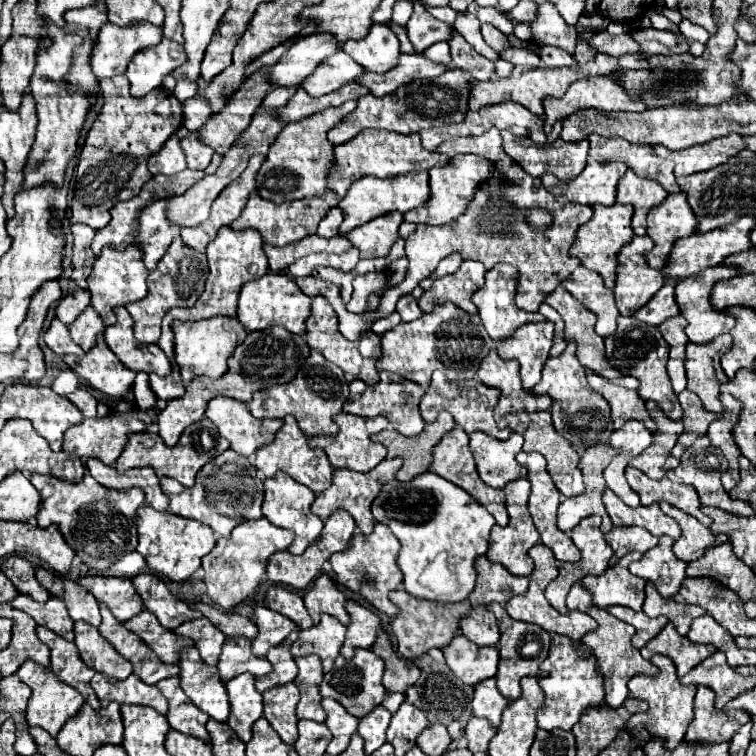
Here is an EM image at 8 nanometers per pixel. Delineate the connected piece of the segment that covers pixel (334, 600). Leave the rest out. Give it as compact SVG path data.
M320 574L304 596L304 606L310 618L314 620L314 624L318 624L320 614L326 612L338 618L346 626L350 616L348 612L344 612L344 604L346 604L346 596L340 592L338 584L328 574Z

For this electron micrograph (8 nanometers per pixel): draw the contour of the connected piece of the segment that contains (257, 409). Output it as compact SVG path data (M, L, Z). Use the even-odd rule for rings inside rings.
M312 350L312 354L306 360L306 368L302 368L296 378L288 384L278 384L268 390L254 392L252 402L248 404L252 416L256 418L284 418L286 414L292 414L298 420L298 426L302 432L312 436L334 436L336 424L332 422L332 416L342 412L344 402L348 400L348 380L346 374L328 362L320 352Z

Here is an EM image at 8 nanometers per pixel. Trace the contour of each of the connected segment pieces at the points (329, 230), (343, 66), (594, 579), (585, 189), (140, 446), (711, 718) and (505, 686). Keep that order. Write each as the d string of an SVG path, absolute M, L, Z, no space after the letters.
M338 208L330 210L330 212L322 218L322 222L320 222L316 234L322 236L322 238L332 238L332 236L336 236L336 234L338 234L338 228L340 228L340 224L342 224L342 220L344 220L342 210L338 210Z
M338 50L334 56L324 58L316 70L302 82L302 88L318 98L324 94L330 94L334 90L338 90L338 86L354 82L360 74L364 72L364 68L358 68L358 64L354 64L354 60L350 60L350 56L346 56L342 50Z
M630 552L624 558L620 558L614 566L608 566L604 574L582 578L582 586L592 592L596 606L608 608L620 604L634 610L642 610L646 580L630 574L628 570L628 564L640 558L640 552Z
M588 158L588 166L585 166L584 172L574 182L562 186L558 178L546 174L542 176L542 184L546 184L550 192L562 194L568 200L574 200L576 204L612 206L616 202L616 186L626 170L626 164L620 162L602 164L594 158Z
M202 418L194 424L190 424L184 434L180 436L178 444L168 448L162 438L158 434L152 432L140 432L140 434L130 434L128 436L128 444L124 446L124 452L120 454L120 458L116 460L116 470L118 472L126 472L132 468L142 468L142 466L150 466L156 470L158 476L170 476L174 480L178 480L184 486L192 486L194 484L194 476L198 474L198 470L208 464L212 458L216 458L218 454L222 454L224 450L228 450L230 444L226 438L222 438L218 434L218 428L214 426L212 420Z
M698 686L694 696L694 720L688 726L686 742L728 742L732 734L750 720L744 710L718 710L714 706L714 692L708 686Z
M492 602L488 606L488 610L496 616L498 626L500 626L500 640L498 640L498 648L500 648L500 664L498 664L498 674L496 674L496 684L498 690L502 692L504 698L508 700L516 700L520 696L520 678L522 676L536 676L536 666L540 668L540 664L546 660L548 656L548 648L552 644L552 634L546 632L544 628L536 626L536 624L528 624L528 622L518 622L514 618L508 616L508 612Z

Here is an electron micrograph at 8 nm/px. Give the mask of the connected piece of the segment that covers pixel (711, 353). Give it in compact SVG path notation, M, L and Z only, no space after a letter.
M722 334L706 344L688 344L686 348L686 376L688 390L696 392L704 408L716 414L724 412L720 402L720 384L728 380L720 366L720 356L732 348L732 336Z

